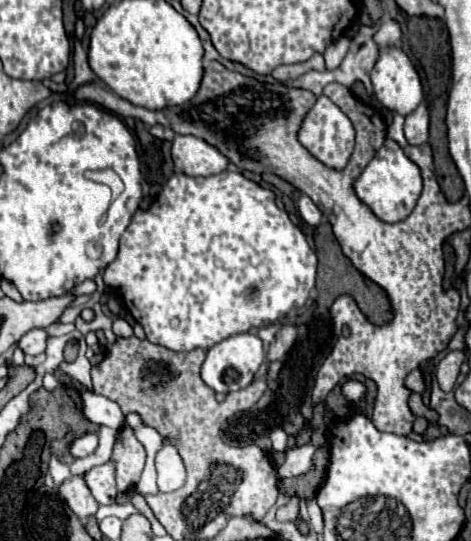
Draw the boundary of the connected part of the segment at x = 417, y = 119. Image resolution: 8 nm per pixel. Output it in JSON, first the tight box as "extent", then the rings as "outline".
{"extent":[404,104,428,144],"outline":[[[420,104],[414,112],[410,112],[406,116],[406,124],[404,124],[404,132],[406,132],[406,140],[408,144],[424,144],[428,142],[428,108],[426,104]]]}

